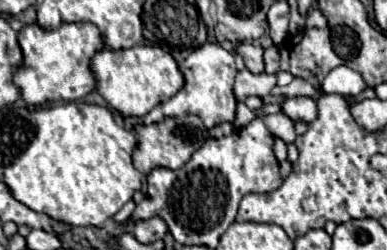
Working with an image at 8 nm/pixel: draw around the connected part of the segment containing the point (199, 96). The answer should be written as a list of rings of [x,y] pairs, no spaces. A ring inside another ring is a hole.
[[[207,42],[199,48],[195,48],[179,64],[179,70],[185,78],[185,86],[169,100],[157,105],[153,112],[149,112],[141,118],[123,118],[123,126],[127,130],[133,132],[135,126],[139,126],[139,124],[151,124],[151,122],[159,122],[161,118],[182,117],[187,116],[187,114],[199,116],[207,128],[213,128],[221,122],[233,122],[235,106],[237,106],[237,100],[233,94],[233,80],[235,80],[237,68],[235,68],[235,60],[233,60],[231,52],[227,52],[219,44]]]

